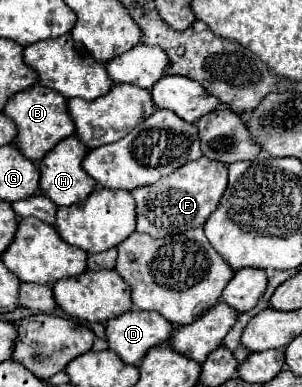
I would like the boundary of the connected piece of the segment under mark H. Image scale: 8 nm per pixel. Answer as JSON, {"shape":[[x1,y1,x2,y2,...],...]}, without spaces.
{"shape":[[67,137,61,143,57,143,39,163,41,171,41,181,39,181,39,191,45,193,57,207,67,207,79,201,85,201,87,195,95,189,95,181,81,169,81,161,87,155,87,147,75,137]]}

